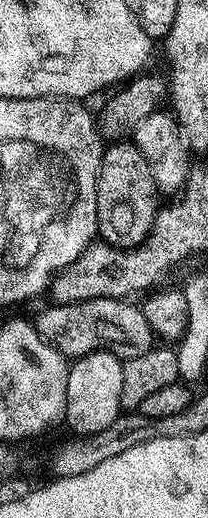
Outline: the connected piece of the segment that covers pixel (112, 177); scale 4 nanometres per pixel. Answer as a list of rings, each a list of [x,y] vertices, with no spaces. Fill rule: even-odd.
[[[128,139],[109,144],[100,159],[100,173],[96,176],[96,210],[98,211],[96,227],[99,240],[105,241],[114,249],[135,249],[137,245],[143,244],[156,218],[158,208],[156,197],[158,198],[158,190],[154,183],[154,175],[150,175],[150,167],[146,159],[142,159],[142,151],[138,151],[136,144]]]

